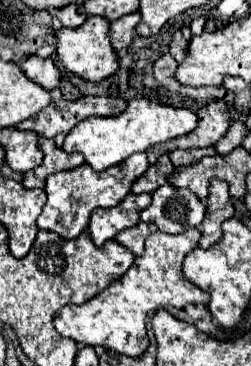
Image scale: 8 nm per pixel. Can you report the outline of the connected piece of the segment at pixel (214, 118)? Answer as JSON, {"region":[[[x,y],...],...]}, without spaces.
{"region":[[[222,99],[210,101],[208,105],[200,107],[196,115],[198,115],[196,131],[192,131],[184,137],[176,137],[176,141],[172,141],[172,149],[190,149],[190,147],[214,145],[228,131],[230,107]]]}

